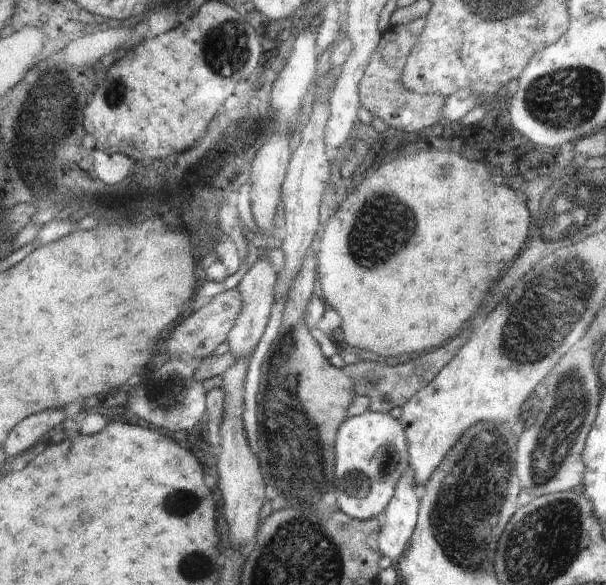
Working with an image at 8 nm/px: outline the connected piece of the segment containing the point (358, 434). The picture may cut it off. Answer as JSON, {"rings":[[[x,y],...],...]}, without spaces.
{"rings":[[[370,411],[347,417],[337,429],[334,444],[336,505],[349,518],[382,517],[393,498],[397,481],[409,470],[407,437],[399,420],[390,413]]]}

